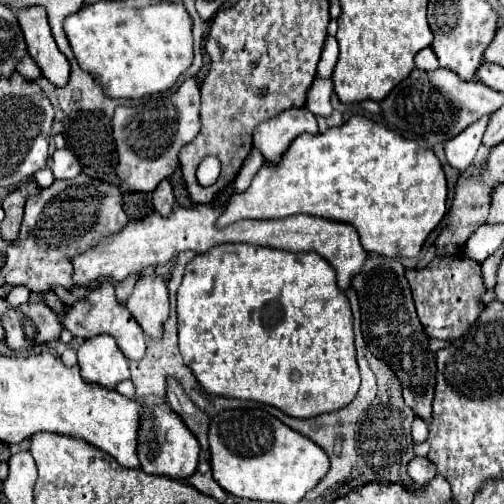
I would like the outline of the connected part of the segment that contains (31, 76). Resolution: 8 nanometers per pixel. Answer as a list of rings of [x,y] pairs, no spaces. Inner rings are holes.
[[[28,54],[18,62],[16,70],[18,70],[24,78],[28,78],[28,80],[36,80],[36,78],[40,78],[40,76],[42,76],[42,74],[40,74],[40,68],[36,68],[36,64],[30,60],[30,56],[28,56]]]

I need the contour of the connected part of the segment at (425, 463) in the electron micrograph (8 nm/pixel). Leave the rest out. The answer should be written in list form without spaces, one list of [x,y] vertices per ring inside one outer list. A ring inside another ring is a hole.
[[[412,458],[412,462],[408,464],[408,474],[416,484],[428,484],[438,472],[434,466],[434,474],[432,474],[432,462],[428,458]]]

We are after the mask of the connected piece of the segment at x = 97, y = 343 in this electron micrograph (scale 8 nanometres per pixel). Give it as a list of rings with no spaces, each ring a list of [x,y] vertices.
[[[110,334],[84,340],[78,348],[78,366],[84,382],[98,384],[108,390],[114,390],[118,382],[130,378],[128,360]]]

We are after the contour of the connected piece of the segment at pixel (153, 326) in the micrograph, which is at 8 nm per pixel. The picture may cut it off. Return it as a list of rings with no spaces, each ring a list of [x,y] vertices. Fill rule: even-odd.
[[[152,270],[142,272],[126,306],[150,338],[160,338],[168,320],[168,286],[164,278]]]

